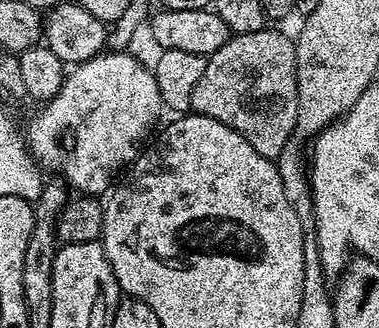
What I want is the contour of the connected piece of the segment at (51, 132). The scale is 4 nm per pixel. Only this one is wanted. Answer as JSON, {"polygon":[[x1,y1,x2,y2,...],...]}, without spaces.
{"polygon":[[122,50,94,55,93,58,78,64,72,71,75,72,72,75,70,72,64,78,58,93,46,100,40,106,43,108,28,121,27,131,25,127,25,142,27,150,34,155,40,168,50,172,49,170,55,171,60,167,64,175,62,178,72,188,75,186,79,190,76,192,95,197,100,194,98,191,108,190,107,182,114,177,115,171,134,164,135,156,141,150,139,142,142,141,143,134,150,129,151,122,158,117,159,111,161,112,159,90,154,72,141,66,131,54]]}

